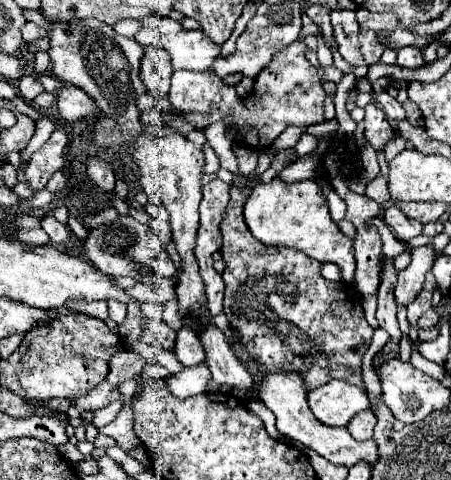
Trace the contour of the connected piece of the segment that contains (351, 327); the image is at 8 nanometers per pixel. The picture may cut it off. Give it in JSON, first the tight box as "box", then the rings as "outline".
{"box":[222,186,372,390],"outline":[[[232,186],[230,190],[230,204],[222,216],[222,260],[226,264],[222,278],[226,284],[226,296],[224,296],[224,312],[228,316],[228,322],[240,332],[242,342],[246,346],[246,352],[252,360],[260,362],[264,370],[296,370],[304,376],[306,388],[314,390],[318,386],[324,386],[328,380],[344,380],[354,386],[364,386],[360,378],[360,364],[362,356],[370,346],[372,338],[372,326],[364,318],[362,310],[362,294],[358,290],[350,290],[346,282],[332,282],[326,280],[320,274],[322,264],[308,258],[306,254],[288,248],[286,250],[274,250],[258,242],[244,218],[242,218],[242,206],[250,194],[250,188],[238,188]]]}

